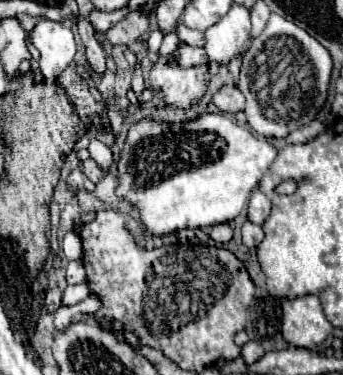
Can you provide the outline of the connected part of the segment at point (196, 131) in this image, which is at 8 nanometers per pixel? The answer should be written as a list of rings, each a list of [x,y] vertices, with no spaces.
[[[203,114],[199,120],[185,124],[159,124],[153,120],[143,120],[131,126],[121,160],[117,162],[117,172],[121,178],[117,194],[139,208],[143,226],[153,236],[163,236],[181,228],[223,224],[241,214],[249,202],[249,194],[259,186],[263,174],[275,158],[277,148],[269,138],[249,132],[225,114]]]

